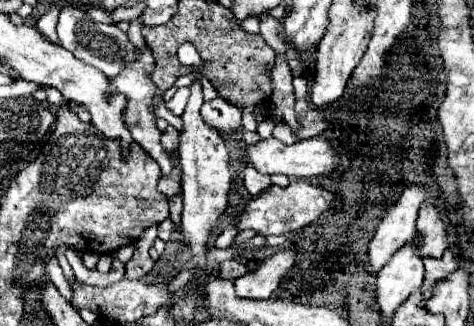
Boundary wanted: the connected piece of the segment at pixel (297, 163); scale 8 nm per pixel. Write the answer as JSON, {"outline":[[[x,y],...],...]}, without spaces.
{"outline":[[[322,136],[300,140],[300,142],[294,142],[290,146],[282,144],[276,138],[270,138],[270,140],[262,140],[262,142],[254,144],[254,146],[246,146],[244,154],[246,154],[246,162],[252,164],[260,174],[284,174],[288,178],[292,178],[292,176],[294,178],[324,176],[324,174],[330,174],[330,172],[334,172],[336,168],[342,166],[342,162],[338,160],[336,150]]]}

